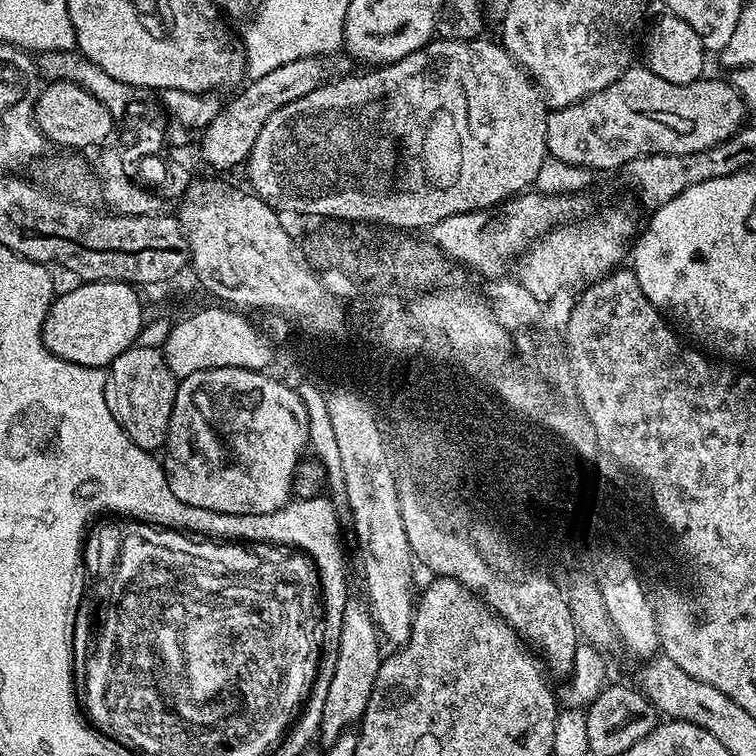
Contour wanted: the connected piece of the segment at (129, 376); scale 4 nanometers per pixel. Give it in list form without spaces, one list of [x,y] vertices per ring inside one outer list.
[[[133,346],[118,354],[106,369],[108,377],[104,393],[110,414],[124,428],[133,442],[150,453],[163,449],[168,438],[168,427],[176,401],[178,378],[166,366],[164,354],[158,348]]]

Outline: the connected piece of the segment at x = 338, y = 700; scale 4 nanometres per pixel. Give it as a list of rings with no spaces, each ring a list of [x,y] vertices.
[[[356,598],[349,599],[344,611],[342,634],[338,638],[338,662],[334,666],[334,678],[330,678],[330,690],[326,694],[326,703],[322,706],[318,737],[321,745],[333,744],[341,734],[359,725],[364,717],[364,711],[374,690],[374,678],[378,678],[378,670],[382,663],[380,644],[382,645],[382,640],[368,612],[367,603],[360,601],[359,604]]]

